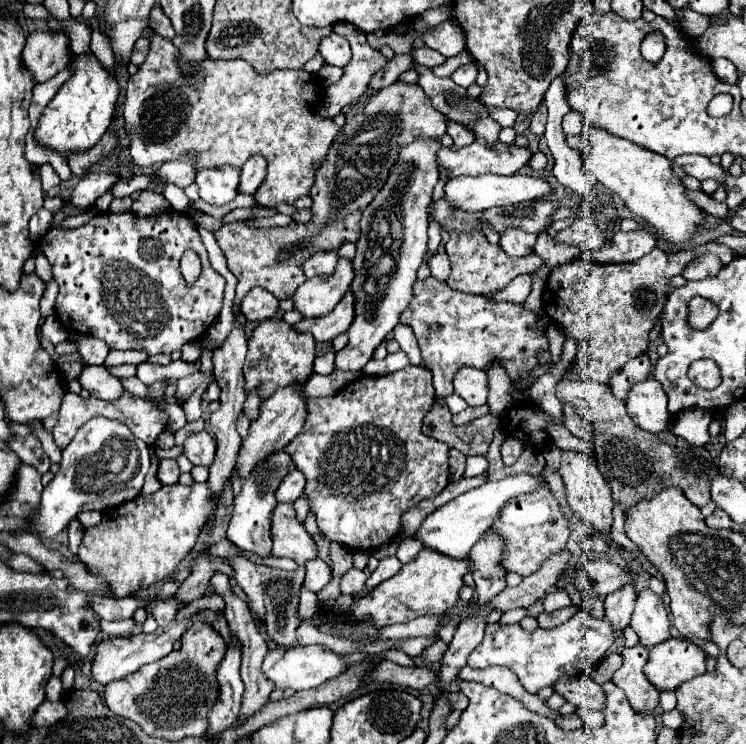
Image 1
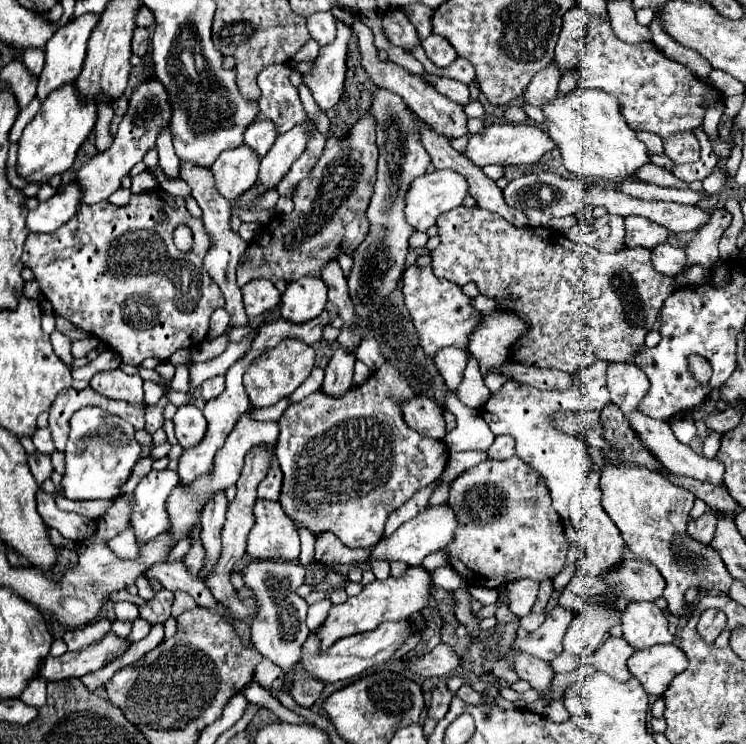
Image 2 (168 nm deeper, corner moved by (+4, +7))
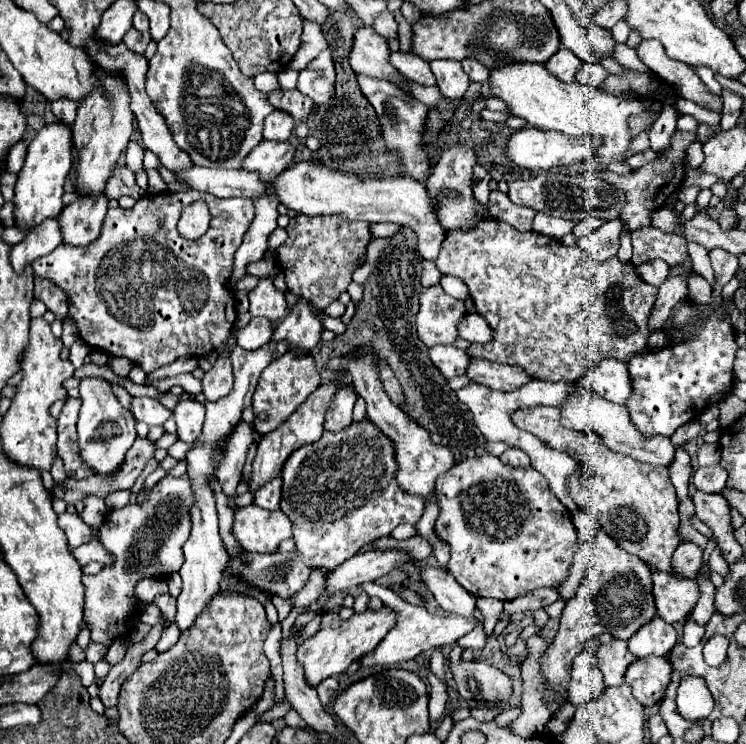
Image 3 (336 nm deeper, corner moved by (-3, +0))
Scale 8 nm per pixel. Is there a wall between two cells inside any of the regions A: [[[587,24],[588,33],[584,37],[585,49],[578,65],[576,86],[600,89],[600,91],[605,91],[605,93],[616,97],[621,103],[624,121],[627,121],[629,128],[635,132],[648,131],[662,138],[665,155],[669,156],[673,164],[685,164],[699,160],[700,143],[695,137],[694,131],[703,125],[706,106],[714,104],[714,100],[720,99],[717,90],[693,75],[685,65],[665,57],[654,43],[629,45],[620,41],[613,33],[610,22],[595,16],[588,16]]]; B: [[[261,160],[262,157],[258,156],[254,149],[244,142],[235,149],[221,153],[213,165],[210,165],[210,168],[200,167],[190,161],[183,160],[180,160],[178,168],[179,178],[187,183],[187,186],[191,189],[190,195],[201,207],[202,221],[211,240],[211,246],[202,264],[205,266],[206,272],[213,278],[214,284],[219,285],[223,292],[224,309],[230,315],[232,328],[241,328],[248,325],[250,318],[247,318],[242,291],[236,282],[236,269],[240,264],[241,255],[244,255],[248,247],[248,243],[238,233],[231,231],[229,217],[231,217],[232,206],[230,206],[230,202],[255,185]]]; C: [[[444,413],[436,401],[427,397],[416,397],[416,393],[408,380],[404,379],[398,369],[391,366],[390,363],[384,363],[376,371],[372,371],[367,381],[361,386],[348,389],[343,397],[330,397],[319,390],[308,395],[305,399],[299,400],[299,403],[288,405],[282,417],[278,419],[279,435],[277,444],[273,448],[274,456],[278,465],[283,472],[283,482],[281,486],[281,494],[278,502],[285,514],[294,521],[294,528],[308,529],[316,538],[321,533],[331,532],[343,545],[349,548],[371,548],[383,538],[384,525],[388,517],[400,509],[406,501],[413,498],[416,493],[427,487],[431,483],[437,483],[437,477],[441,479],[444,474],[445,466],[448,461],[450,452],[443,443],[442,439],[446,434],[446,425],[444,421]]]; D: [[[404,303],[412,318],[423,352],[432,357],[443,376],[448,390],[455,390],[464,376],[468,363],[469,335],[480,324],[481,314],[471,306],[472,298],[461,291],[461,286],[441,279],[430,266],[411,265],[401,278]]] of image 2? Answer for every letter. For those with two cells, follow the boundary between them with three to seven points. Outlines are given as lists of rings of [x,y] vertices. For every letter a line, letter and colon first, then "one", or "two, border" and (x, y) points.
A: two, border (693, 132), (677, 131), (662, 139)
B: two, border (210, 168), (216, 190), (229, 202)
C: two, border (416, 397), (408, 398), (399, 405), (402, 419), (414, 430), (441, 440)
D: two, border (466, 351), (463, 348), (442, 347), (432, 358)

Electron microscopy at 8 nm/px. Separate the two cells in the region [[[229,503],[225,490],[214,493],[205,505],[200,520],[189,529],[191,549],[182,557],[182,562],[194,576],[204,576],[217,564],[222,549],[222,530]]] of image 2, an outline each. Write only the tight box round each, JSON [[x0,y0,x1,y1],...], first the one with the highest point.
[[200,490,228,576],[182,520,206,576]]

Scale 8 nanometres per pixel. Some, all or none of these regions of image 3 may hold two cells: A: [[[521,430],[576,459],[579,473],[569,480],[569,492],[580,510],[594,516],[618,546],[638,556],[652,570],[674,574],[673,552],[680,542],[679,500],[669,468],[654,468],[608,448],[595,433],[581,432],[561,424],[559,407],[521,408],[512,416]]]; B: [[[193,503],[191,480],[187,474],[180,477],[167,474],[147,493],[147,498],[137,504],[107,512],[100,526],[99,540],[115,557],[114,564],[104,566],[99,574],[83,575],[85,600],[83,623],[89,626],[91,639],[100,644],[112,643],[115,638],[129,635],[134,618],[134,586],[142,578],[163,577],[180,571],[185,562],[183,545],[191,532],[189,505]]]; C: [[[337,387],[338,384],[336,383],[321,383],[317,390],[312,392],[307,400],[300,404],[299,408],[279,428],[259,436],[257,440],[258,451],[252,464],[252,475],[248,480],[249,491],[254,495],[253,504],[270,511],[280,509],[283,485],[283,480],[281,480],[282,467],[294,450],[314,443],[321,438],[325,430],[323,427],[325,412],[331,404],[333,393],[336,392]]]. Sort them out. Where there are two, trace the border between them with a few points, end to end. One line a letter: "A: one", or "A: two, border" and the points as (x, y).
A: one
B: one
C: two, border (280, 477), (274, 477), (264, 483), (254, 494)

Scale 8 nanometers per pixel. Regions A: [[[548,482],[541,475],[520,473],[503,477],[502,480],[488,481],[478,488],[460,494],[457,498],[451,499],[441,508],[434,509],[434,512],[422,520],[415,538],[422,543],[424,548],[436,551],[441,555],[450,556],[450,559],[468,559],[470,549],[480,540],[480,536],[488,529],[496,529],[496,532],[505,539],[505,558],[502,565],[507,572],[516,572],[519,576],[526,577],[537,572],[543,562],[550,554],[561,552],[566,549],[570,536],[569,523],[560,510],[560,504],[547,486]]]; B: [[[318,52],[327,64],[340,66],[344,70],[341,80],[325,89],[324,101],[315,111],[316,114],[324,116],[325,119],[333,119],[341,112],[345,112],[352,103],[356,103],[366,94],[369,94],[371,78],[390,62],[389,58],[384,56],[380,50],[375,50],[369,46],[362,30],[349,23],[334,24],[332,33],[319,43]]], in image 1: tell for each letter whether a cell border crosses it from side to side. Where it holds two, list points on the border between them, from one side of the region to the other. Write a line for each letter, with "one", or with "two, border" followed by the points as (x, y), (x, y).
A: two, border (546, 486), (528, 494), (514, 496), (500, 510), (491, 527)
B: two, border (332, 32), (339, 33), (350, 47), (351, 55), (348, 62), (342, 68)

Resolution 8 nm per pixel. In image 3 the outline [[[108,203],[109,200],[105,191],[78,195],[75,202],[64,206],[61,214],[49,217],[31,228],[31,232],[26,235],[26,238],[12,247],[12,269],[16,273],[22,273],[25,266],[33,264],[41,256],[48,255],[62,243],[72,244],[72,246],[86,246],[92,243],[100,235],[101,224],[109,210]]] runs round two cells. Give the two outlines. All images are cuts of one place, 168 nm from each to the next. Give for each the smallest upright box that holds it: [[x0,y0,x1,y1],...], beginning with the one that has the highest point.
[[60,191,109,246],[11,214,63,273]]

